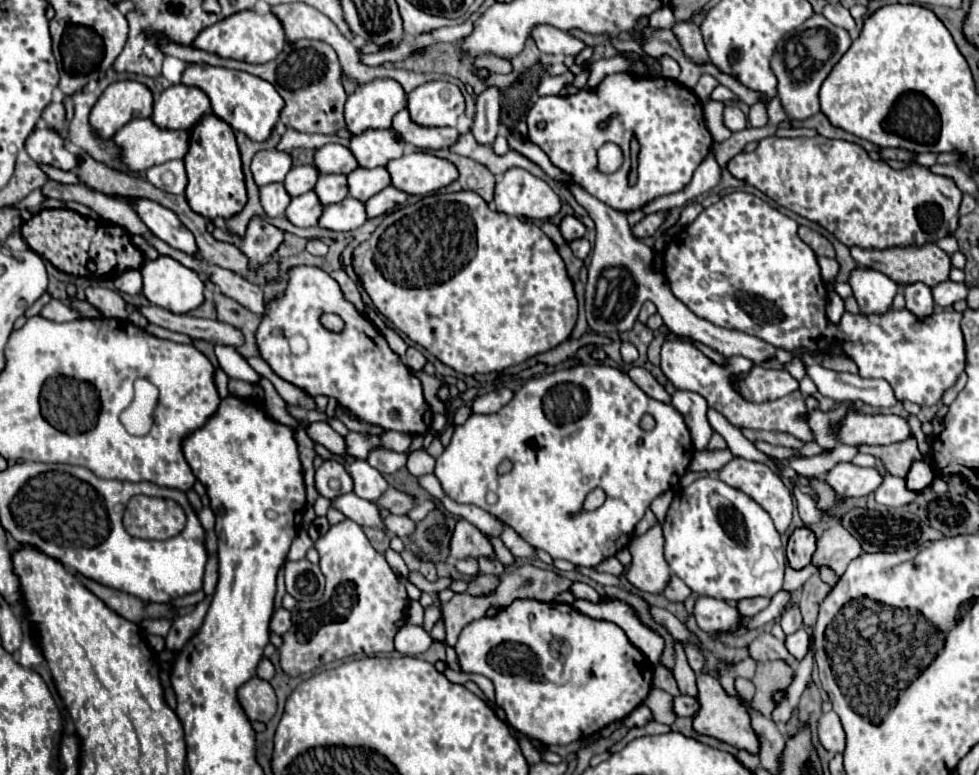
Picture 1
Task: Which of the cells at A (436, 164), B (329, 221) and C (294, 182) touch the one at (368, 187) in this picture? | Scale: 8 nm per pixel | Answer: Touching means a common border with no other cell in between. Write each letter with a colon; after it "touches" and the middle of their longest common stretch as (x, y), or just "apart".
A: touches (388, 175)
B: touches (356, 198)
C: apart

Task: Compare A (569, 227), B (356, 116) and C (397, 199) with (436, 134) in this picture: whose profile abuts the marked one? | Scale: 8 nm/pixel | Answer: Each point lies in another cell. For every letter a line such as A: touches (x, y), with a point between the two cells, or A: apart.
A: apart
B: touches (395, 115)
C: apart

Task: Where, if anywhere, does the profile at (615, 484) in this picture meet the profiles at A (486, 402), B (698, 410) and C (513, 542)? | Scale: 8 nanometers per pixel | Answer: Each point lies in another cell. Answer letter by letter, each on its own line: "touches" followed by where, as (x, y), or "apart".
A: touches (499, 409)
B: touches (685, 425)
C: touches (519, 535)

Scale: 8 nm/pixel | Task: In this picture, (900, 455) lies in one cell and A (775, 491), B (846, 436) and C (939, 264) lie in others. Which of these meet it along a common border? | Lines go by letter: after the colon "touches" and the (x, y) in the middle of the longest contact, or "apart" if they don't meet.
A: apart
B: touches (885, 444)
C: apart

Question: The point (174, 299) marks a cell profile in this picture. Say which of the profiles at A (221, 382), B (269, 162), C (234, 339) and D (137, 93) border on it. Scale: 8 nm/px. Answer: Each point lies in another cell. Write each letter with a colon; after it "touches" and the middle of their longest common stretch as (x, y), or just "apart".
A: apart
B: apart
C: touches (168, 310)
D: apart

